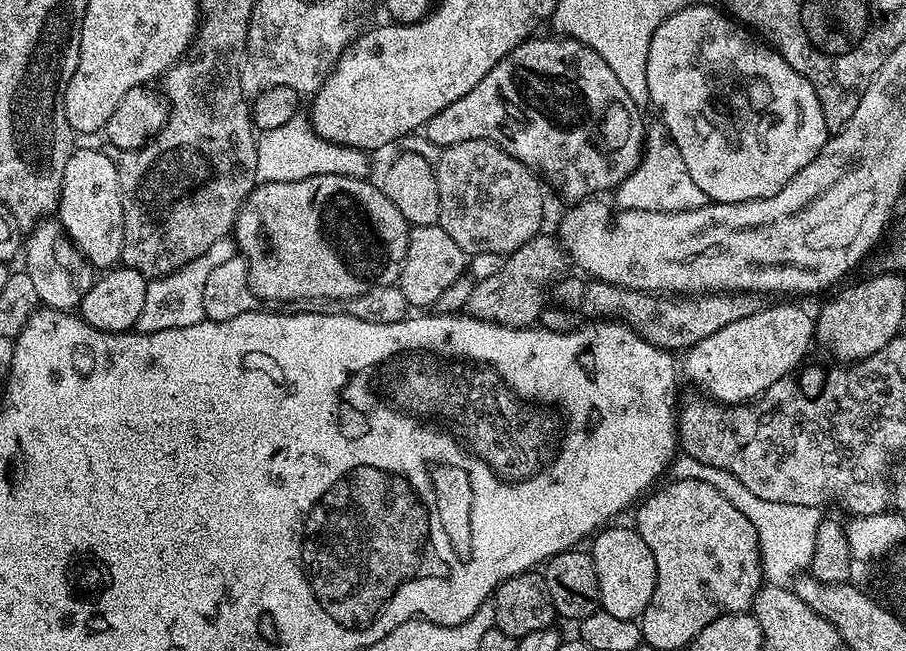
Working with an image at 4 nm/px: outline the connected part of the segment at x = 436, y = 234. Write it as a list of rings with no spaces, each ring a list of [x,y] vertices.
[[[439,224],[415,226],[409,231],[408,249],[398,281],[402,294],[406,294],[409,309],[431,309],[438,302],[438,298],[442,298],[442,294],[446,294],[446,290],[450,290],[450,286],[454,286],[457,278],[465,275],[465,272],[466,253]]]

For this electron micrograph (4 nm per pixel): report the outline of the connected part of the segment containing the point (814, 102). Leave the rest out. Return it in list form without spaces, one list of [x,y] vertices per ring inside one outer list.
[[[693,2],[688,8],[683,8],[674,13],[662,26],[654,32],[654,38],[650,44],[650,54],[647,58],[646,82],[650,86],[651,107],[656,107],[660,111],[659,123],[670,134],[674,146],[678,146],[678,154],[682,154],[682,162],[686,162],[686,170],[690,170],[690,178],[694,178],[695,184],[702,189],[702,194],[706,194],[709,201],[717,204],[733,204],[734,202],[746,202],[747,200],[757,200],[758,198],[770,198],[786,186],[798,174],[798,170],[803,170],[814,162],[814,158],[822,150],[822,146],[830,135],[830,129],[822,118],[822,106],[818,102],[818,94],[814,86],[782,54],[775,52],[771,44],[760,39],[753,34],[745,25],[737,22],[727,11],[719,7],[711,8],[708,4]]]

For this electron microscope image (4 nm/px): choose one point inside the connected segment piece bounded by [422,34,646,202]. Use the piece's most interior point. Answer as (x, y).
(553, 104)

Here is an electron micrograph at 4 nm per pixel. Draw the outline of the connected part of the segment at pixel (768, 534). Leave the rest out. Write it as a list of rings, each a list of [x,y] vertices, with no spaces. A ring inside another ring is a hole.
[[[686,455],[675,459],[672,474],[677,480],[694,480],[714,486],[728,502],[733,503],[742,514],[746,515],[750,526],[758,530],[760,561],[764,567],[764,580],[767,583],[779,588],[791,585],[797,572],[811,565],[814,558],[814,540],[822,519],[821,509],[810,506],[790,506],[790,502],[766,502],[766,498],[750,494],[750,490],[746,489],[742,482],[739,482],[738,478],[729,471],[708,466]]]

